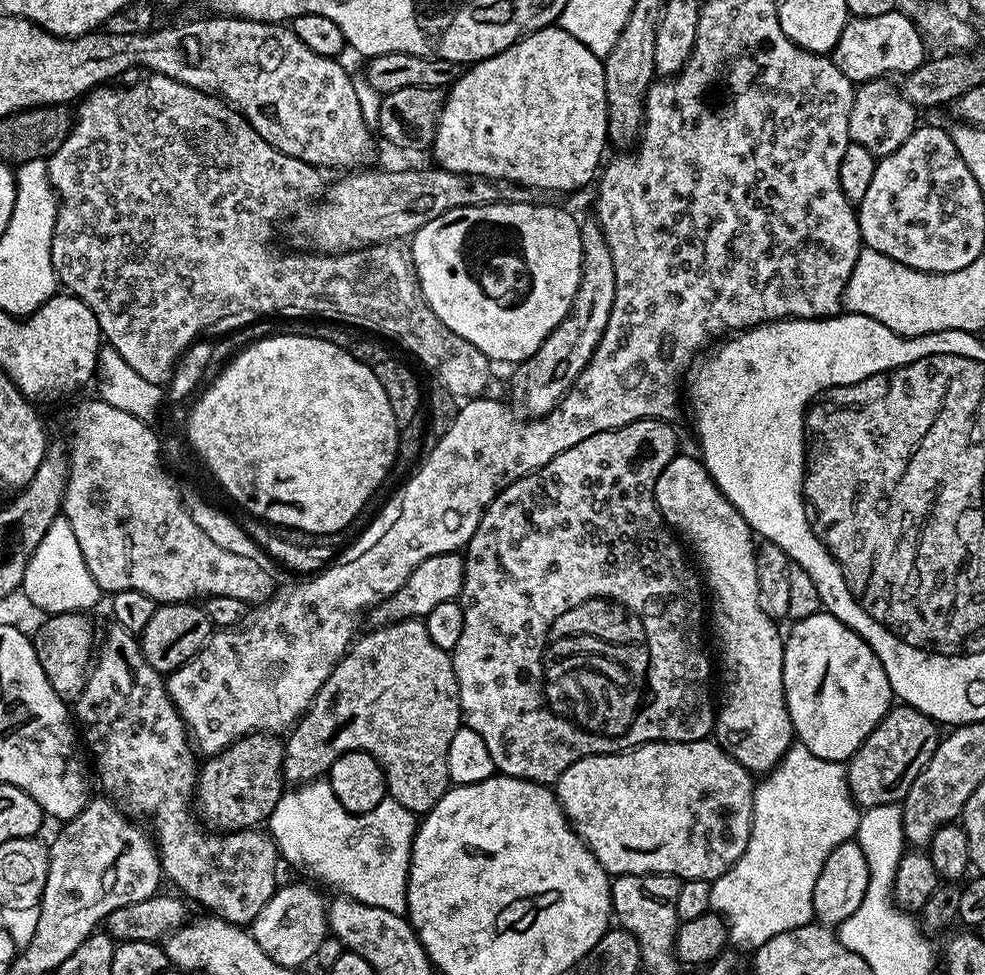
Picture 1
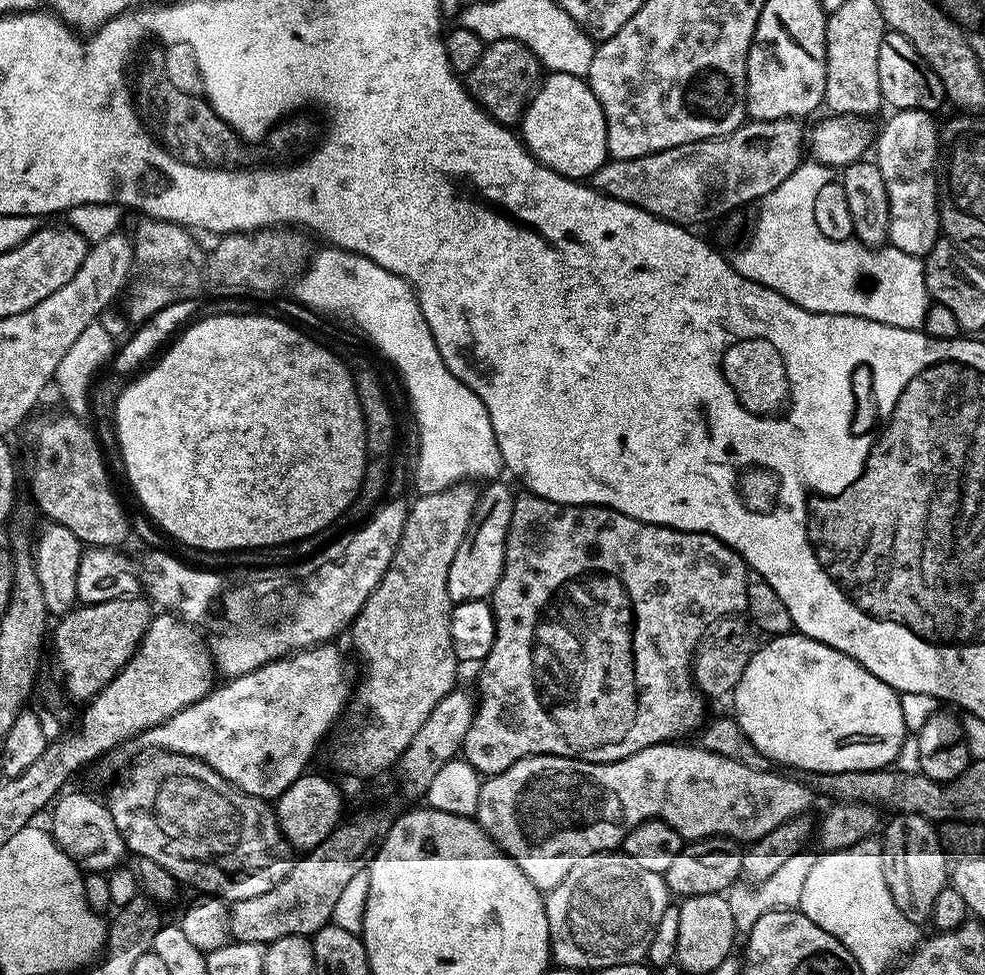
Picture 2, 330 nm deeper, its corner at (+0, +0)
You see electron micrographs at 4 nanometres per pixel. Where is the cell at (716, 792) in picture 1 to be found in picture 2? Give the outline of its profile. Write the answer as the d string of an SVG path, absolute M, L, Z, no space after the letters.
M684 743L655 744L621 760L603 763L575 760L572 756L527 756L481 783L474 819L536 888L551 890L582 858L619 849L624 835L647 820L666 822L686 842L705 840L708 836L751 842L770 834L774 826L782 826L812 804L814 793L807 783L787 780L776 770L750 770L750 766L734 762L734 758L722 758L705 748L690 748Z

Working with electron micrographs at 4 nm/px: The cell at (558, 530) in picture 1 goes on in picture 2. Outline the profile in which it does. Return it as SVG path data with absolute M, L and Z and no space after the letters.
M523 495L516 496L514 514L510 518L510 530L506 538L506 558L504 559L502 578L498 578L498 586L493 590L490 597L492 613L496 619L496 633L494 634L494 644L490 646L490 654L479 665L480 696L478 692L476 713L470 722L470 728L466 730L464 747L462 749L463 759L468 760L470 766L474 766L474 770L480 772L481 777L487 778L498 774L502 770L506 770L510 766L514 766L514 762L518 762L527 756L572 756L575 760L592 760L596 763L603 763L609 760L621 760L638 750L649 748L655 744L679 741L681 738L686 737L684 735L687 732L693 731L692 733L695 733L705 723L704 703L706 703L706 700L693 681L692 658L696 655L696 647L700 645L700 639L704 637L706 630L715 620L722 619L724 616L736 616L747 609L746 586L748 585L748 572L746 571L744 559L730 546L723 544L718 537L711 536L705 532L679 532L676 528L663 528L657 524L643 524L638 518L630 518L618 510L603 508L597 504L559 504L558 502L550 502L541 496Z

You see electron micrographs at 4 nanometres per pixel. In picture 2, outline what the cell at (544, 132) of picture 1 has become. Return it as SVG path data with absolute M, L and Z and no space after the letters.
M549 71L538 91L528 101L528 108L518 125L518 135L537 162L572 180L583 181L592 177L604 165L605 160L609 159L604 111L587 79L582 76Z

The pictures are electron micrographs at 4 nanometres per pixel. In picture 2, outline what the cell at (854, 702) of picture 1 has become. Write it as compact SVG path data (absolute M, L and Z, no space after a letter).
M789 634L786 636L771 637L760 649L758 647L751 653L749 664L742 673L735 689L730 695L732 701L731 715L738 722L742 734L754 742L754 746L760 751L773 765L785 764L788 768L801 768L804 774L813 772L879 772L895 765L896 755L902 750L902 742L906 735L906 729L902 722L902 706L900 697L882 678L874 678L870 670L866 670L854 658L826 646L809 636L799 634Z

